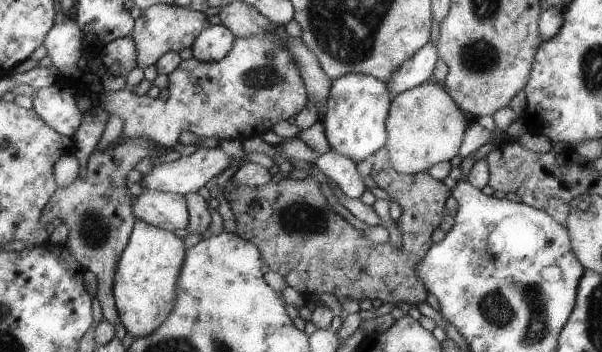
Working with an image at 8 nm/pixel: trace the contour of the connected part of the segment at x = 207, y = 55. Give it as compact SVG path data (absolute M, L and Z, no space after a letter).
M211 25L198 33L191 45L192 56L200 62L218 62L230 52L236 39L225 26Z

